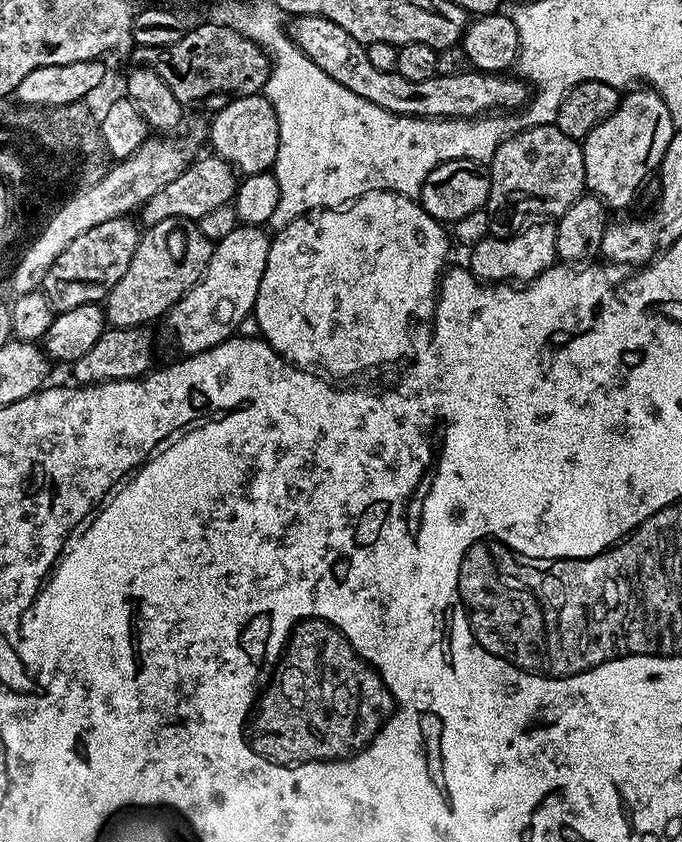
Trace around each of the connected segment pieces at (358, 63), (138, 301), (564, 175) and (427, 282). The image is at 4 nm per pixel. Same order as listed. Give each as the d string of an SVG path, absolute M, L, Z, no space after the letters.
M294 16L287 21L288 37L338 86L346 86L358 98L366 98L366 102L374 102L374 106L382 106L382 110L390 110L399 116L426 116L429 118L471 118L503 110L515 114L527 105L530 99L530 88L523 79L512 74L489 74L469 70L457 76L438 76L425 78L423 82L410 82L410 78L402 78L397 72L377 70L368 57L365 45L354 38L354 34L346 34L338 22L330 22L330 18L321 16Z
M167 220L151 225L148 232L141 235L134 258L130 258L130 266L126 266L126 274L118 278L102 304L104 319L111 327L142 328L151 325L151 320L159 316L161 319L204 275L212 257L213 241L207 240L200 231L192 230L184 240L180 257L176 257L172 253L172 231L175 228L178 228L177 221Z
M555 124L534 126L506 138L490 161L490 194L486 209L491 217L491 235L509 237L533 218L559 218L579 196L585 195L584 150L581 141L562 134Z
M367 192L343 210L340 208L318 208L315 212L305 212L296 220L279 229L271 237L270 254L266 258L266 274L262 274L262 286L258 286L258 298L254 309L254 321L260 327L259 335L289 364L310 372L332 376L356 376L359 372L368 372L371 368L380 368L383 364L392 364L400 360L412 348L412 319L417 316L425 322L433 319L436 311L436 298L440 287L440 277L446 271L448 260L449 233L444 233L445 225L435 220L413 197L397 192Z

